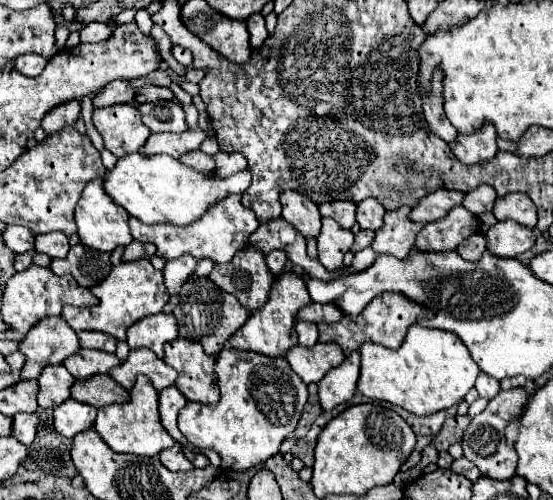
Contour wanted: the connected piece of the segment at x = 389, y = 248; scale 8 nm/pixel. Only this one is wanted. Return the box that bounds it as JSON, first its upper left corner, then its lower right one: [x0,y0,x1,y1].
[371,207,423,259]

